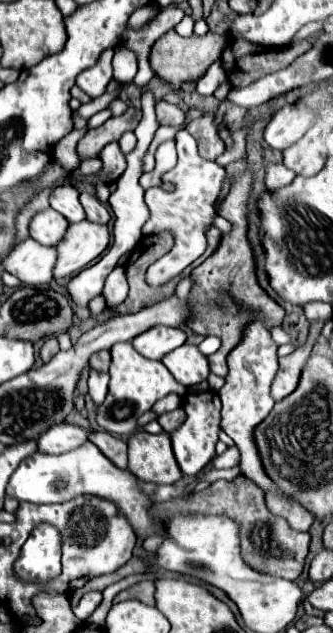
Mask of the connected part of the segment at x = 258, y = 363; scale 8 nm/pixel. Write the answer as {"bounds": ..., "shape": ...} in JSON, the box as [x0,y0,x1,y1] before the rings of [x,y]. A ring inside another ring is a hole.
{"bounds":[219,321,299,503],"shape":[[[259,321],[249,323],[249,327],[245,327],[245,333],[243,333],[241,343],[229,353],[227,363],[229,363],[229,373],[225,377],[225,385],[219,389],[219,397],[223,401],[221,429],[235,441],[237,449],[241,451],[241,463],[239,463],[241,473],[247,479],[251,479],[257,487],[261,487],[263,491],[269,491],[269,493],[273,493],[273,495],[277,495],[281,499],[299,503],[295,497],[283,493],[269,479],[269,475],[265,473],[265,467],[261,463],[259,449],[255,445],[255,435],[253,435],[255,427],[271,413],[271,409],[275,405],[269,389],[271,389],[273,377],[277,373],[277,345],[273,343],[271,333],[265,329],[265,325],[261,325]]]}

